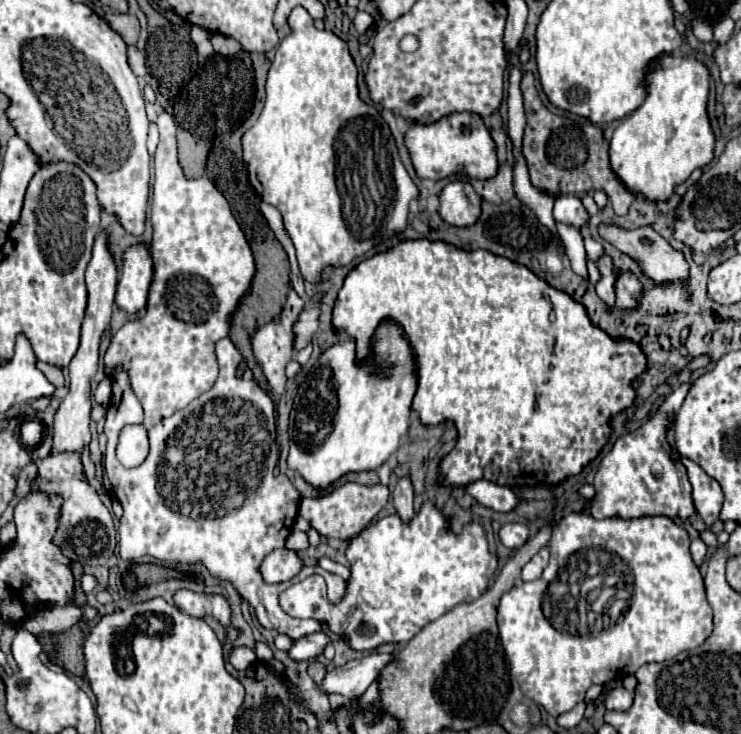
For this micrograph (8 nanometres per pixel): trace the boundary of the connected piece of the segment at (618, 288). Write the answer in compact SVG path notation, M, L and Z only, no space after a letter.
M621 274L617 278L615 284L615 292L617 292L617 306L619 308L633 308L635 306L635 294L641 292L641 284L633 274Z

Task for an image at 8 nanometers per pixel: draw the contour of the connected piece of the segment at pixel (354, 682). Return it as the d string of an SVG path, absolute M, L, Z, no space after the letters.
M395 652L387 654L367 654L365 658L351 660L341 668L333 668L327 672L321 690L325 694L337 692L347 698L359 698L367 686L381 674L381 670L397 658Z

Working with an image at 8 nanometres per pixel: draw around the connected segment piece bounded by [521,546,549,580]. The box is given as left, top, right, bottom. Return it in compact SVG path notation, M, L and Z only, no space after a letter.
M543 546L543 548L523 566L521 578L523 578L523 580L535 580L535 578L539 578L541 572L543 572L543 568L547 566L547 562L549 562L549 550L547 550L547 546Z

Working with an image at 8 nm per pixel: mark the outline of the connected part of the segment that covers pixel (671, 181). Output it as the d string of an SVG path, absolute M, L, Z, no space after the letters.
M663 56L657 60L657 68L649 72L647 78L647 98L645 102L629 114L615 130L611 138L611 170L619 182L649 202L667 202L679 184L683 184L695 168L703 168L713 160L715 136L707 118L707 96L709 96L709 72L707 66L693 58Z

